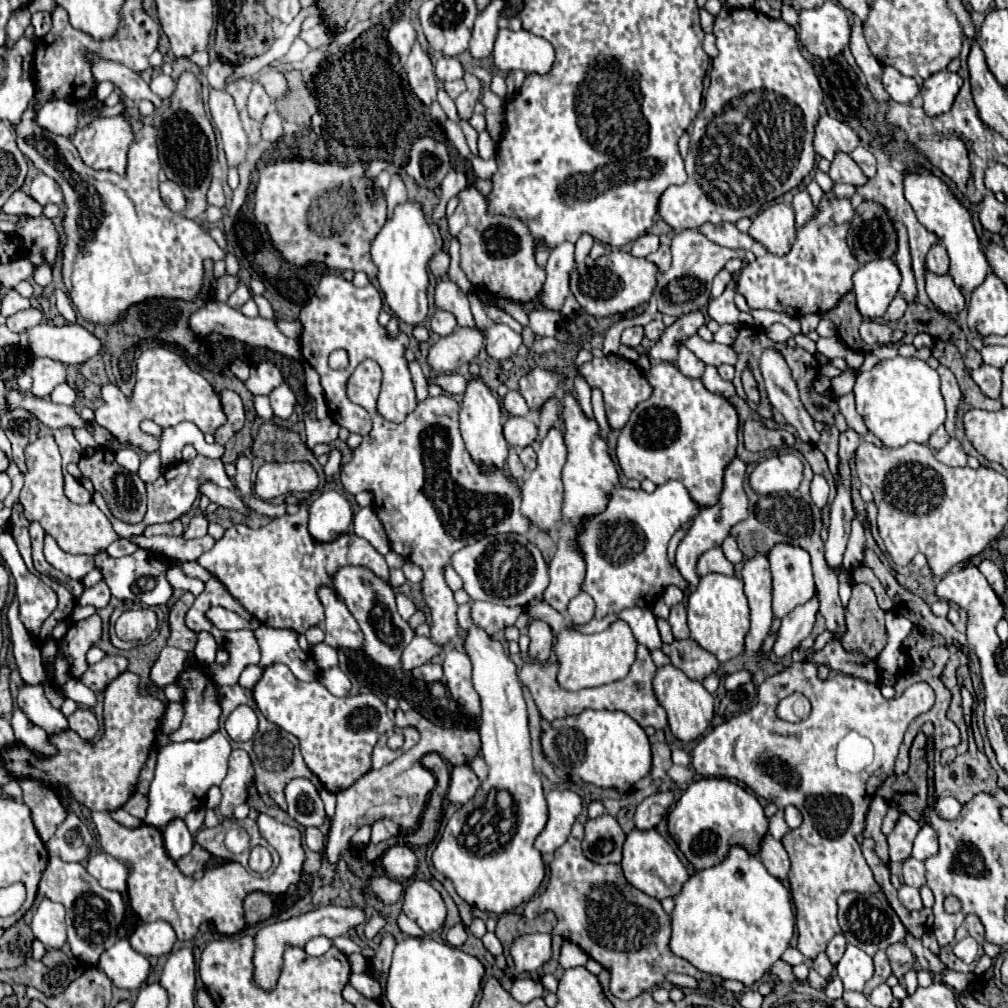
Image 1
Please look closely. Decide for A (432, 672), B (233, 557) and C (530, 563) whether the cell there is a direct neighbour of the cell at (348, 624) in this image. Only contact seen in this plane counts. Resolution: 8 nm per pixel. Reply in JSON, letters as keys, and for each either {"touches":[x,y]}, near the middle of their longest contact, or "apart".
{"A":"apart","B":{"touches":[320,600]},"C":"apart"}

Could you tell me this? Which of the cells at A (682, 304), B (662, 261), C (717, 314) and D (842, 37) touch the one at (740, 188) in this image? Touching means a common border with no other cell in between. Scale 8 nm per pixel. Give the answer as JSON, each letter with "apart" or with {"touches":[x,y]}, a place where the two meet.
{"A":{"touches":[685,229]},"B":"apart","C":"apart","D":{"touches":[798,39]}}

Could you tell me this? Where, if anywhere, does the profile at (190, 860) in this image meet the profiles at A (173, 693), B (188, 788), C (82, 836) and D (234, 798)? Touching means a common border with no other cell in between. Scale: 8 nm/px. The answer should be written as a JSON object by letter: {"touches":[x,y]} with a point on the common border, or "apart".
{"A":"apart","B":"apart","C":"apart","D":"apart"}

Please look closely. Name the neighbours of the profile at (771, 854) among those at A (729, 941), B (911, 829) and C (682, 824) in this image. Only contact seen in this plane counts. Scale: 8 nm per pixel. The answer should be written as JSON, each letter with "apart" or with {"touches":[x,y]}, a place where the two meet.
{"A":{"touches":[768,870]},"B":"apart","C":{"touches":[760,841]}}

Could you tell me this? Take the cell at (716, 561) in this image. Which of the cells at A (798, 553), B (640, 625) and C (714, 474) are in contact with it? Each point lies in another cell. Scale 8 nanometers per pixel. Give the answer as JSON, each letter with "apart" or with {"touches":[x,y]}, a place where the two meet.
{"A":"apart","B":"apart","C":"apart"}

